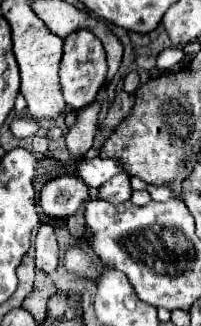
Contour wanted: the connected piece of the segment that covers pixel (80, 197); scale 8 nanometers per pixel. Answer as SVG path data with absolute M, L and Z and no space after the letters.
M84 181L62 183L62 193L40 193L40 207L48 217L66 219L76 213L82 201L88 197Z

